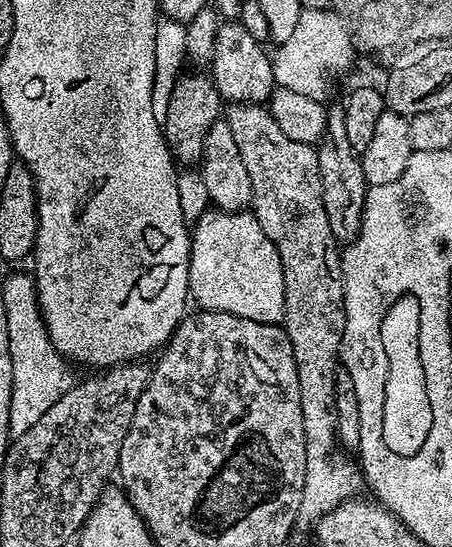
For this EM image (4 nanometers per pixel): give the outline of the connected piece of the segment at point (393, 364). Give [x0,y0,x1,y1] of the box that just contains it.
[378,322,434,454]

